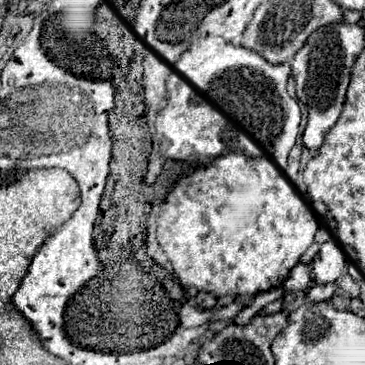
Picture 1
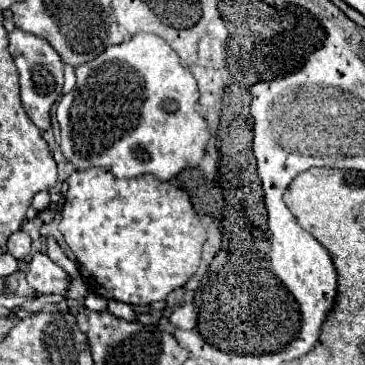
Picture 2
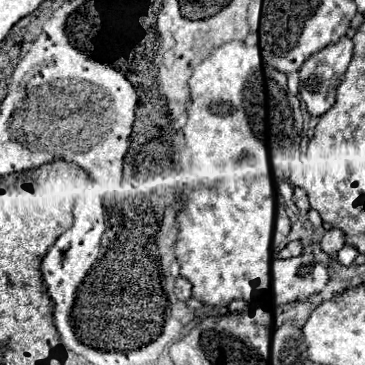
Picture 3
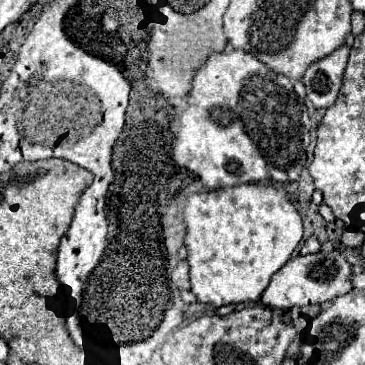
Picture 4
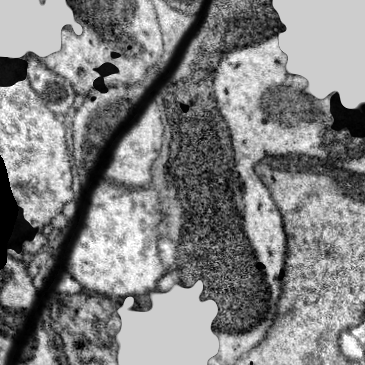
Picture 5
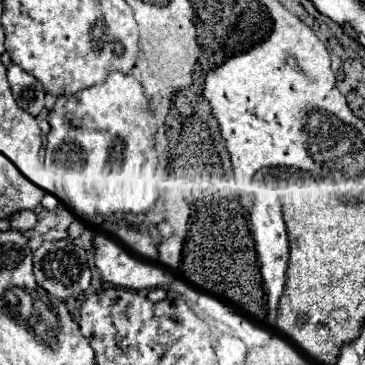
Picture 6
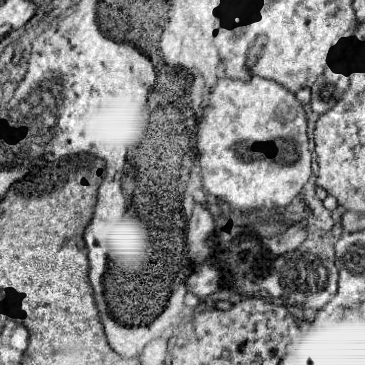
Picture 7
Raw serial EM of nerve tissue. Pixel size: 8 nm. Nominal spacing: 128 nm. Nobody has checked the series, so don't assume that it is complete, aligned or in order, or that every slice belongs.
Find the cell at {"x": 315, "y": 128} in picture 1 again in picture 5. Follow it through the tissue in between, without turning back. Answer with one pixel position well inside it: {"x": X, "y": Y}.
{"x": 57, "y": 93}

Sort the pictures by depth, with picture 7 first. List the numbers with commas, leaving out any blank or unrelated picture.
7, 6, 5, 4, 3, 2, 1

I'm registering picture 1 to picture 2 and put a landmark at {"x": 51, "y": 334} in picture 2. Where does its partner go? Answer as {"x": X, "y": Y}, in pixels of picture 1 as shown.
{"x": 318, "y": 330}

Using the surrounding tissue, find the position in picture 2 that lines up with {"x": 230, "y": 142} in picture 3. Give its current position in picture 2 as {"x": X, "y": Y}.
{"x": 149, "y": 142}

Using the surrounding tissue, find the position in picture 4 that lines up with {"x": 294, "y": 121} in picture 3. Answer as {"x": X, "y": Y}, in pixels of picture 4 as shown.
{"x": 299, "y": 121}

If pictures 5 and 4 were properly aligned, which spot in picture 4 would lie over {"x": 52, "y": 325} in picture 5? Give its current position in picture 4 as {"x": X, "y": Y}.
{"x": 293, "y": 335}

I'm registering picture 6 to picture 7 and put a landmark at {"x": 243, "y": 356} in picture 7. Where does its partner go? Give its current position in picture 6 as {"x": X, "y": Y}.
{"x": 134, "y": 346}

